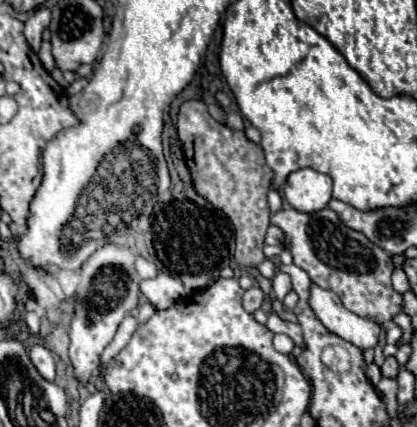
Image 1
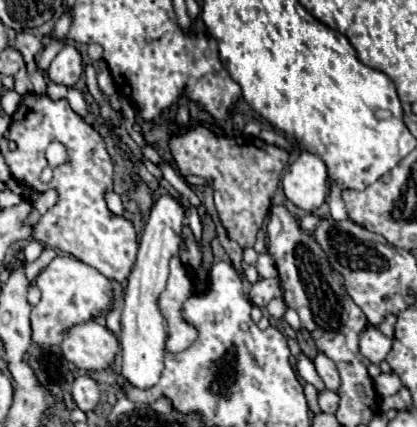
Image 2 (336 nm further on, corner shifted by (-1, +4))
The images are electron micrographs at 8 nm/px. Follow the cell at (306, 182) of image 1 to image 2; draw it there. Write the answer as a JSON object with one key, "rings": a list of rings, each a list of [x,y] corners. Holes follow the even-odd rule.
{"rings":[[[302,152],[282,176],[282,188],[290,202],[306,212],[314,212],[324,204],[328,192],[326,164],[312,152]]]}

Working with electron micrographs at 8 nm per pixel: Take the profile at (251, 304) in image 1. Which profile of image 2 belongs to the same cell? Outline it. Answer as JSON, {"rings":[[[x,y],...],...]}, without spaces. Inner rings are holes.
{"rings":[[[276,278],[272,280],[258,280],[256,284],[252,284],[252,290],[250,290],[250,300],[264,308],[274,296],[280,296],[282,290],[280,290],[280,282]]]}

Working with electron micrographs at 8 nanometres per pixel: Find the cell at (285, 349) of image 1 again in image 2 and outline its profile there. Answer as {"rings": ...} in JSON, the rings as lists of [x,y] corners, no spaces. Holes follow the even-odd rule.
{"rings":[[[300,354],[300,356],[298,356],[298,374],[300,374],[300,378],[302,378],[302,380],[306,380],[308,384],[312,384],[318,392],[324,392],[324,390],[326,390],[324,382],[320,380],[318,372],[314,370],[312,360],[308,360],[304,354]]]}

